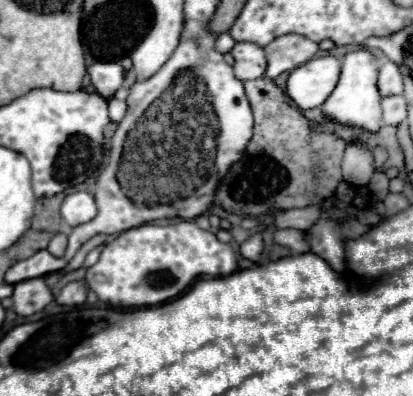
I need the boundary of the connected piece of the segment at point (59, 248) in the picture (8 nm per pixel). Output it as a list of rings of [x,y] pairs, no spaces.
[[[56,234],[52,240],[50,240],[50,246],[48,246],[48,252],[52,254],[52,256],[56,256],[56,258],[62,258],[64,256],[64,252],[66,252],[66,240],[68,240],[68,236],[66,234]]]

